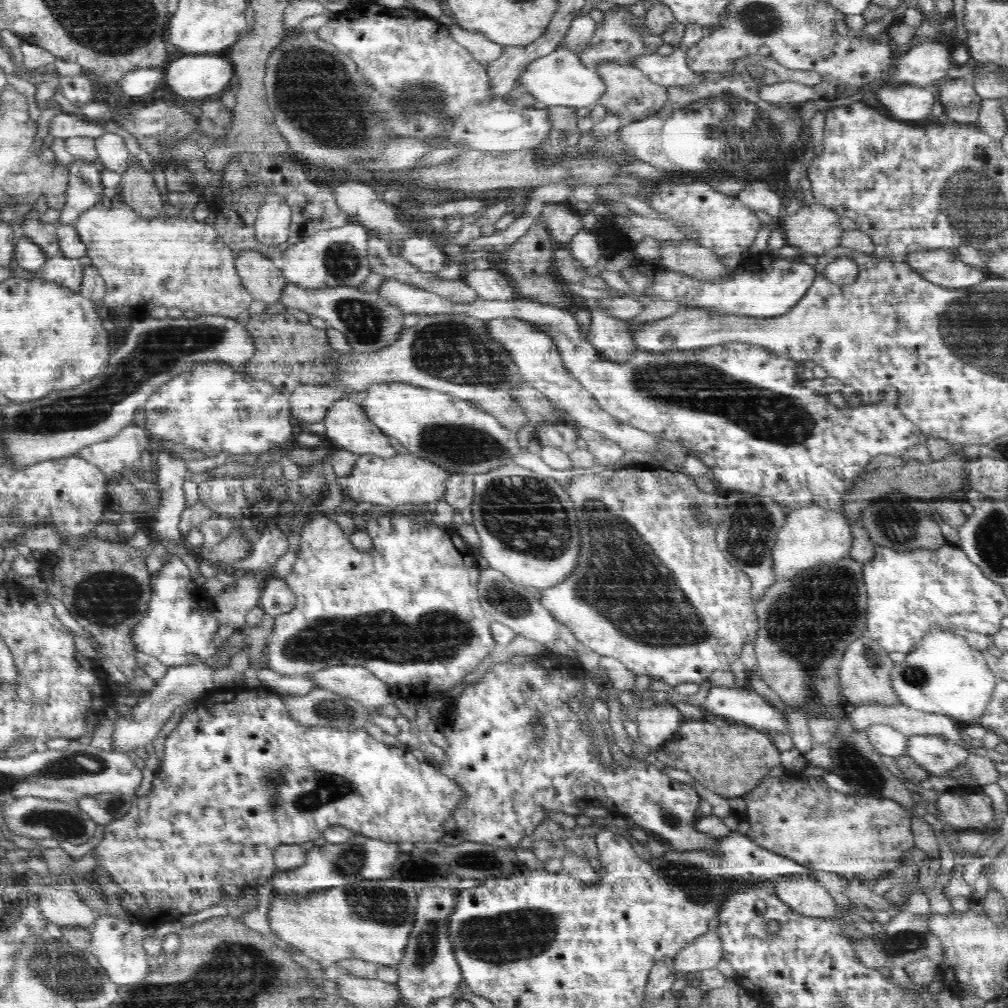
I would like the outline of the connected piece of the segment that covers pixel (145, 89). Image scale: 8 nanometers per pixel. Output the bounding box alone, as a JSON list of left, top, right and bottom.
[118,68,165,96]

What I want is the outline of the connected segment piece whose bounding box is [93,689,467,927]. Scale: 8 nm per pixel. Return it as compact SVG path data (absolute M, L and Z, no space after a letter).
M241 689L237 693L226 692L226 693L212 693L210 695L206 695L202 699L200 699L197 703L197 706L194 710L187 711L183 717L180 719L180 722L176 725L176 728L170 732L170 734L165 738L165 745L163 750L163 759L161 760L161 764L157 769L155 775L152 779L152 787L149 794L146 794L141 797L137 797L133 795L133 806L130 808L124 816L113 820L110 824L104 825L104 835L103 839L100 841L98 845L93 848L94 852L94 860L98 862L100 866L104 866L104 870L108 872L110 876L112 876L112 880L120 886L124 893L116 900L120 906L125 908L125 910L129 910L133 916L138 918L137 922L142 922L145 926L150 927L158 927L160 924L163 924L166 920L174 921L179 916L184 916L184 914L196 914L196 912L200 912L201 910L206 910L206 908L210 908L210 906L220 905L220 898L224 895L224 890L222 886L226 886L226 884L232 884L237 887L243 886L252 886L257 887L258 885L266 884L269 878L276 872L277 868L273 859L273 854L276 848L280 845L300 845L303 842L308 842L308 840L314 840L315 838L320 838L323 836L323 832L327 830L331 825L344 825L344 827L350 829L354 833L358 833L368 838L388 841L389 843L399 843L399 842L438 842L440 838L442 838L448 831L451 829L452 811L458 808L458 804L462 804L462 802L466 802L467 794L465 794L465 790L460 788L458 784L455 783L454 780L450 780L444 773L440 772L435 766L430 765L428 762L419 762L414 755L410 754L408 750L402 750L402 748L388 748L386 743L382 744L382 742L378 742L375 738L370 736L370 733L364 727L356 727L356 728L338 728L338 727L324 727L324 726L310 726L310 725L302 725L296 720L292 719L290 716L290 711L288 711L288 707L286 707L286 703L284 703L284 699L280 697L280 694L270 690L262 690L260 689L256 692L253 689Z

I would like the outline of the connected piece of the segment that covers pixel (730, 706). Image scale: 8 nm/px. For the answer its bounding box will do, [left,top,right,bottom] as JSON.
[705,685,788,733]

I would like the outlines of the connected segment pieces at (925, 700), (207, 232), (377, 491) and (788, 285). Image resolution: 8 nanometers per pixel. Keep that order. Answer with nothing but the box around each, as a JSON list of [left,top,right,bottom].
[[891,623,998,725],[74,196,252,320],[336,452,451,511],[644,257,816,319]]

